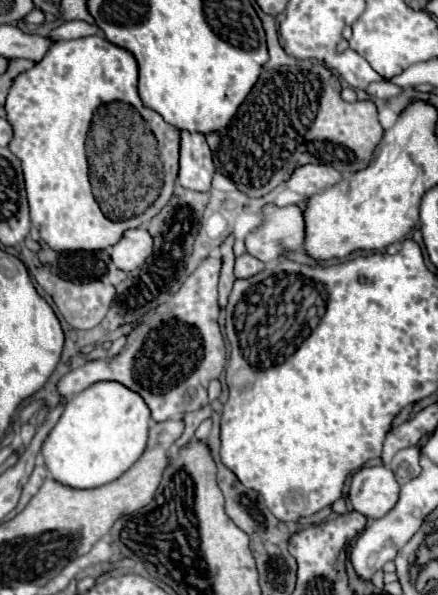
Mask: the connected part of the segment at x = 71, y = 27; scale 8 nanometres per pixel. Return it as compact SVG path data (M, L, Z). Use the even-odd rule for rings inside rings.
M68 21L62 23L58 29L52 31L52 39L82 39L82 37L90 37L90 35L100 35L100 29L92 23L84 23L84 21Z

